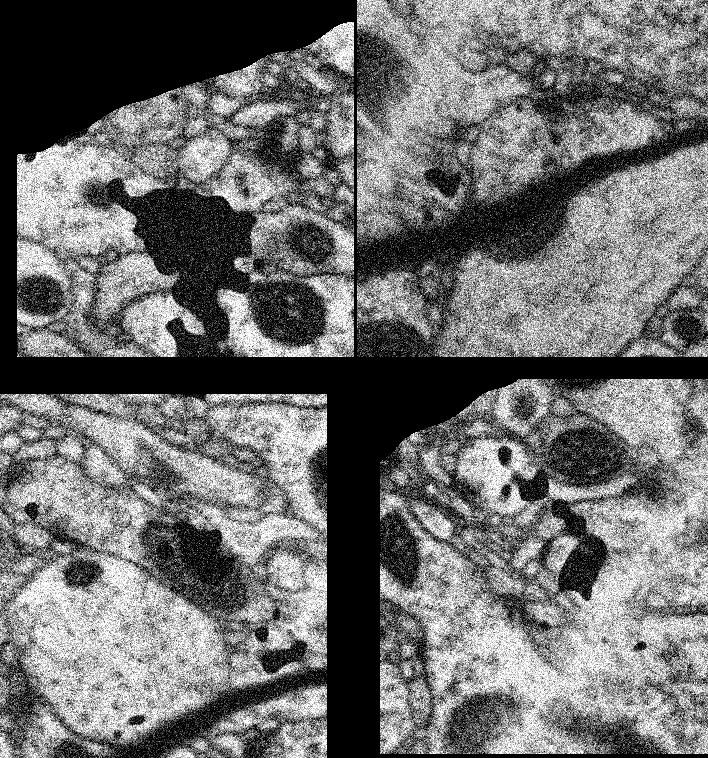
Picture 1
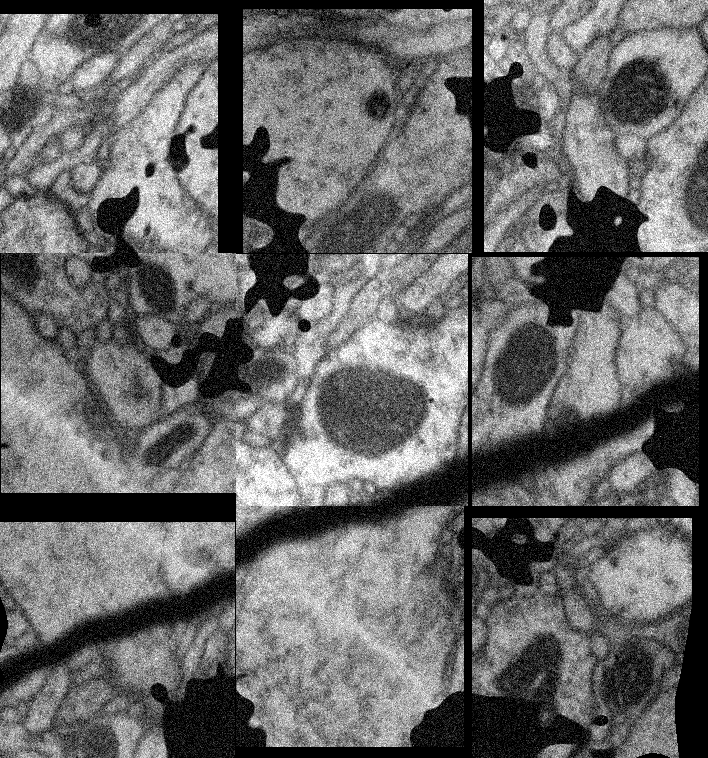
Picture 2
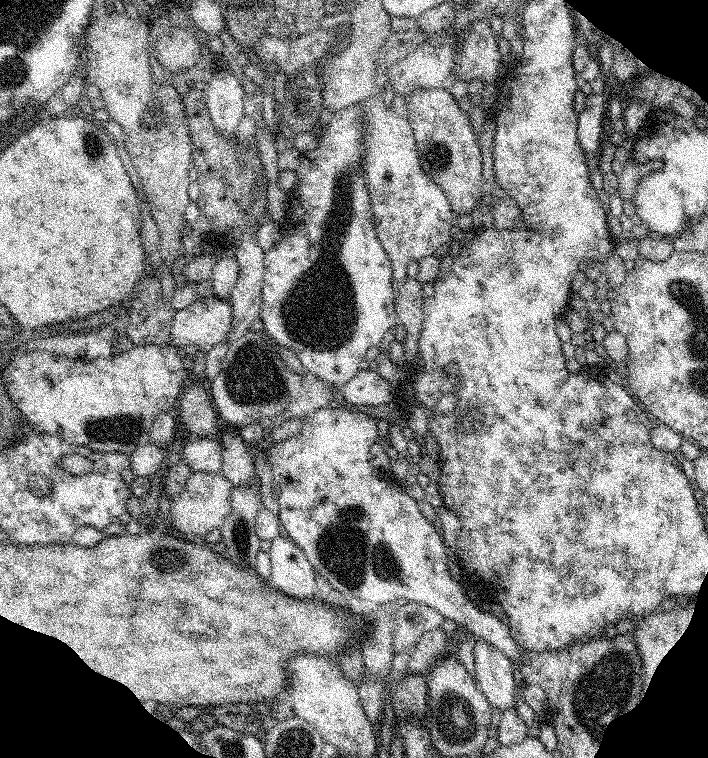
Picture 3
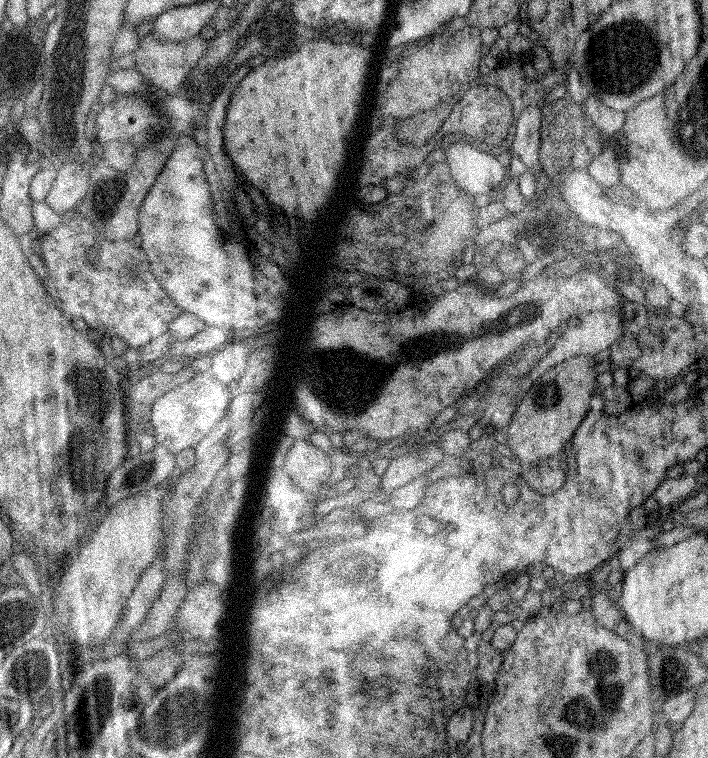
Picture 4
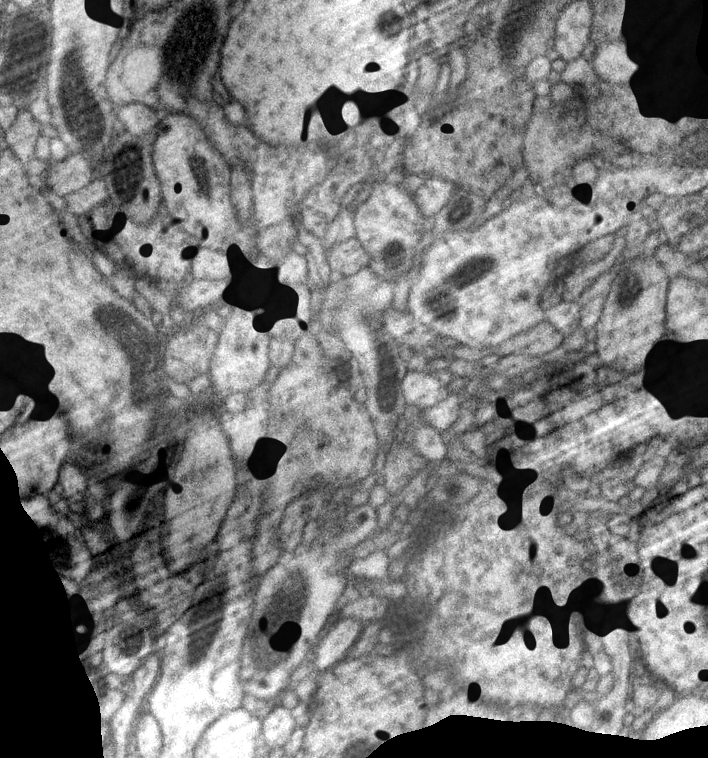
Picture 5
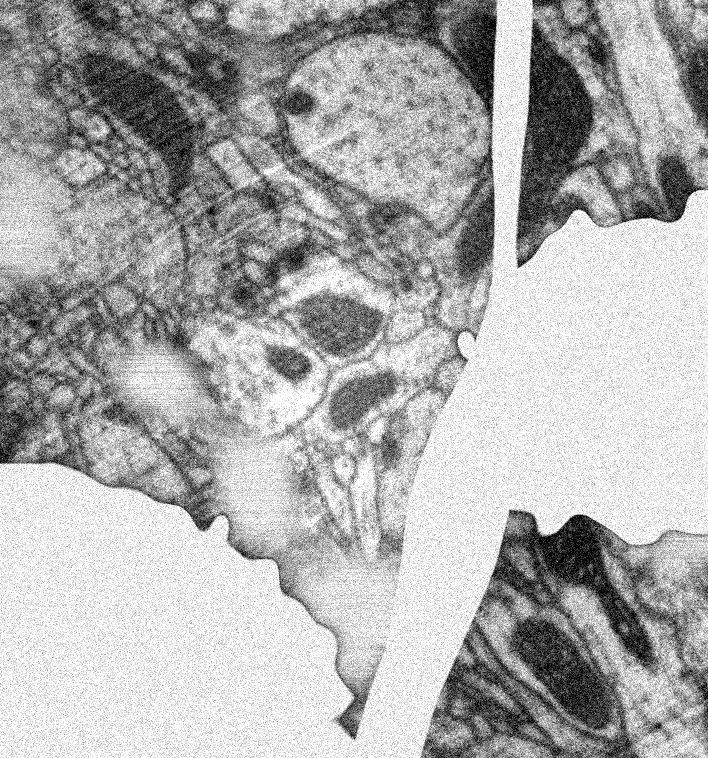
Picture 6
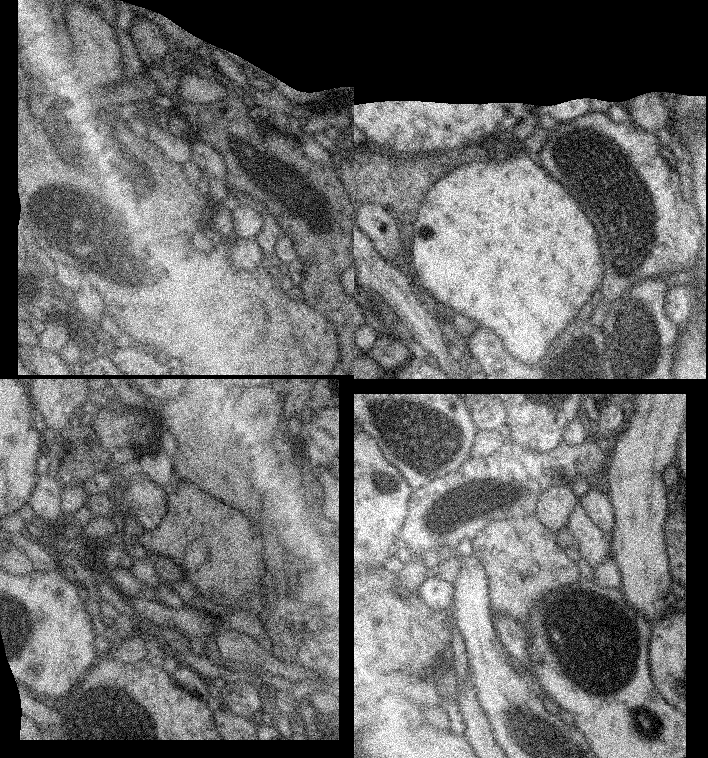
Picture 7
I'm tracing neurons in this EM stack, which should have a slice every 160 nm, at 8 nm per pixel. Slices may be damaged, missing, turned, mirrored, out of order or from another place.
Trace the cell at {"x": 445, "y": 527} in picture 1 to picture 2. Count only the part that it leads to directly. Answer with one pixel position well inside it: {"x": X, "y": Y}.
{"x": 623, "y": 480}

